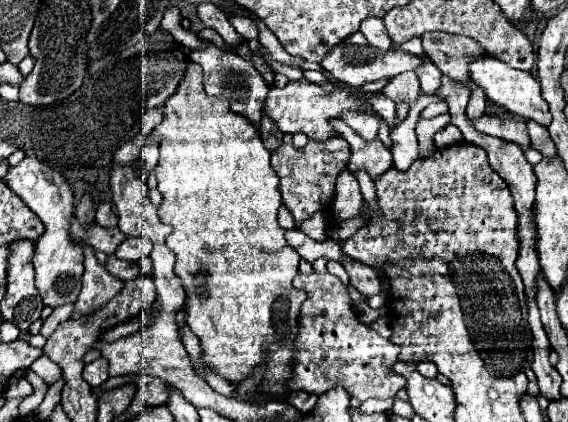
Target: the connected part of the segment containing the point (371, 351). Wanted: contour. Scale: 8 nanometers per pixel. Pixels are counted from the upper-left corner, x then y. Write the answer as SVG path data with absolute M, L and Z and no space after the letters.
M329 272L325 274L297 274L295 276L295 288L301 288L307 292L307 300L301 304L301 314L299 314L299 334L295 342L295 362L293 362L293 372L291 378L285 382L287 390L303 390L309 394L325 394L335 386L343 386L353 398L357 400L369 400L369 398L393 398L401 388L405 388L405 378L393 372L393 364L397 362L399 356L399 346L393 344L391 340L379 336L373 328L363 324L351 308L351 300L347 294L347 288L341 284L341 280Z

